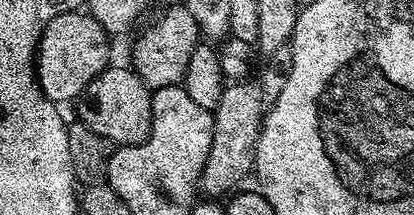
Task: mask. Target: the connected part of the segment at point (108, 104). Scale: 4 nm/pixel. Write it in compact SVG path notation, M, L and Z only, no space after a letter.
M109 66L92 79L90 86L86 86L86 90L75 101L75 115L104 142L113 140L116 146L143 144L152 133L152 94L153 89L147 88L131 67Z

